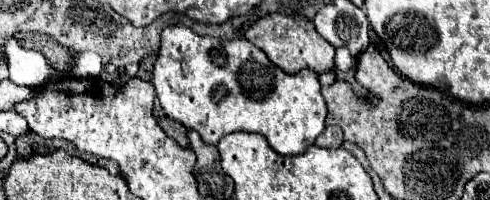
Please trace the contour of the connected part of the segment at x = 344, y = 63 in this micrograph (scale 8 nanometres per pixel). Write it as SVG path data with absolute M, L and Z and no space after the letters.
M338 48L336 56L334 56L334 68L340 72L346 72L352 68L352 64L354 64L354 58L344 48Z

